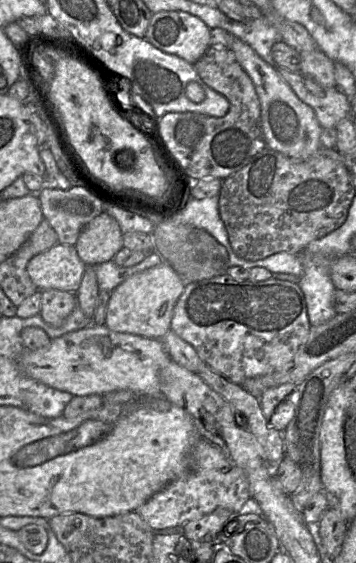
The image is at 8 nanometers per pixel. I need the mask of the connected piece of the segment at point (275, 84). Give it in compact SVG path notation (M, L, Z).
M234 37L230 49L251 78L257 92L261 106L261 127L266 146L296 159L306 159L313 155L321 147L320 136L323 130L313 108L297 97L279 75L275 64L265 61L250 45Z

